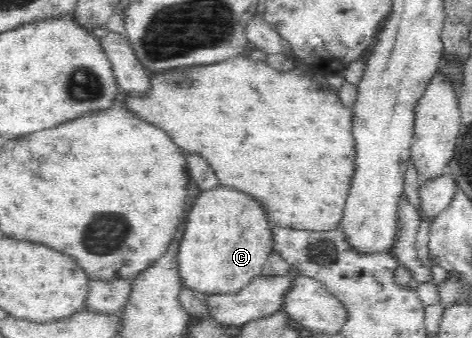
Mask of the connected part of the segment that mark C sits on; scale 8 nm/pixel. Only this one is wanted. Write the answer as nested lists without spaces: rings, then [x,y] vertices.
[[[217,185],[215,189],[201,191],[197,201],[193,203],[189,217],[187,217],[187,229],[185,229],[181,245],[179,245],[179,275],[185,286],[197,290],[202,294],[228,294],[238,292],[252,277],[259,276],[263,264],[274,252],[271,223],[267,221],[265,209],[261,203],[253,197],[249,197],[243,191]]]

